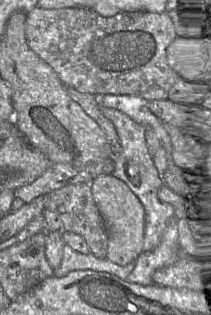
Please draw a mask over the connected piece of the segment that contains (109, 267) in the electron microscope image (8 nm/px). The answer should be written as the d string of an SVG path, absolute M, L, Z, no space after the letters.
M66 243L63 247L63 257L60 266L54 270L53 276L64 277L71 271L93 270L114 274L121 279L127 278L135 266L135 261L127 265L118 265L107 258L97 258L92 253L82 254L73 250Z

